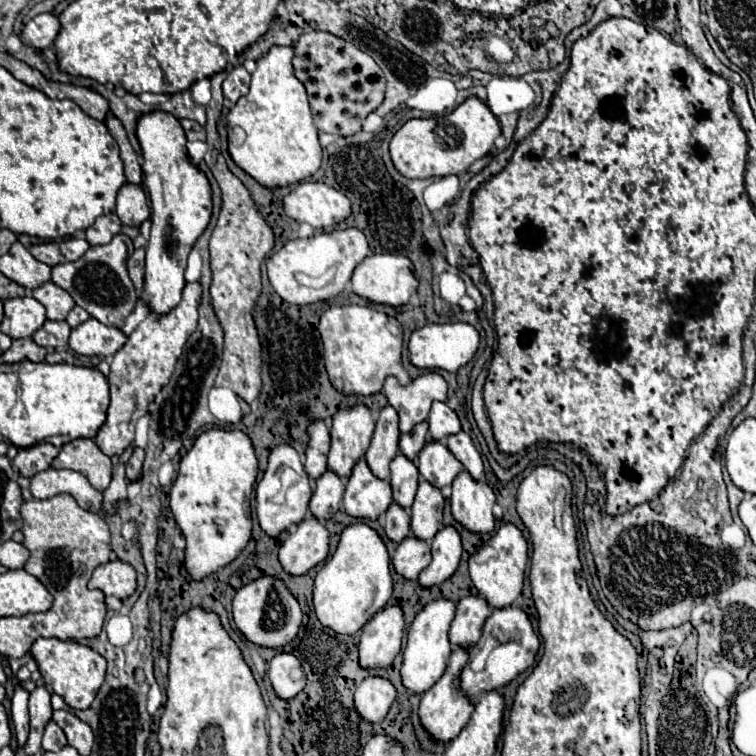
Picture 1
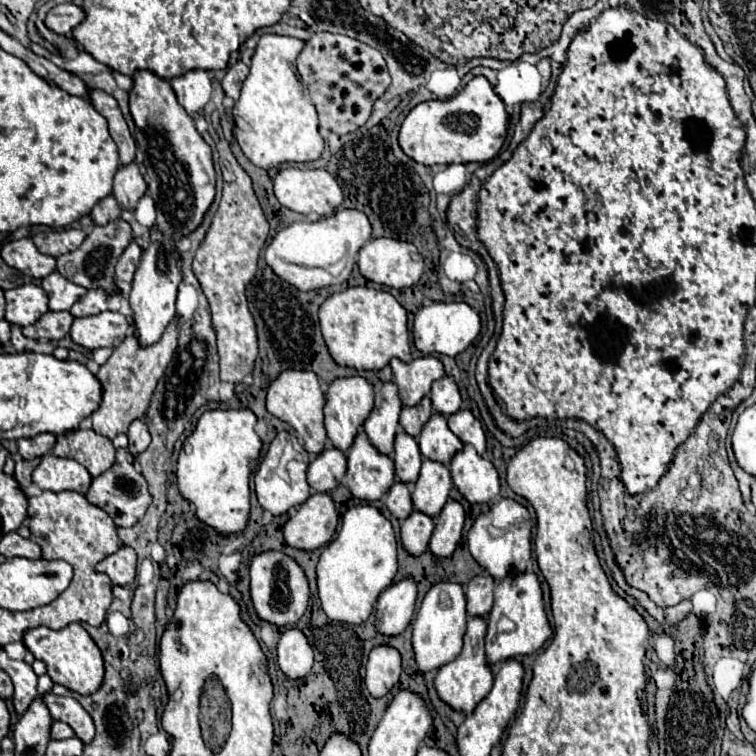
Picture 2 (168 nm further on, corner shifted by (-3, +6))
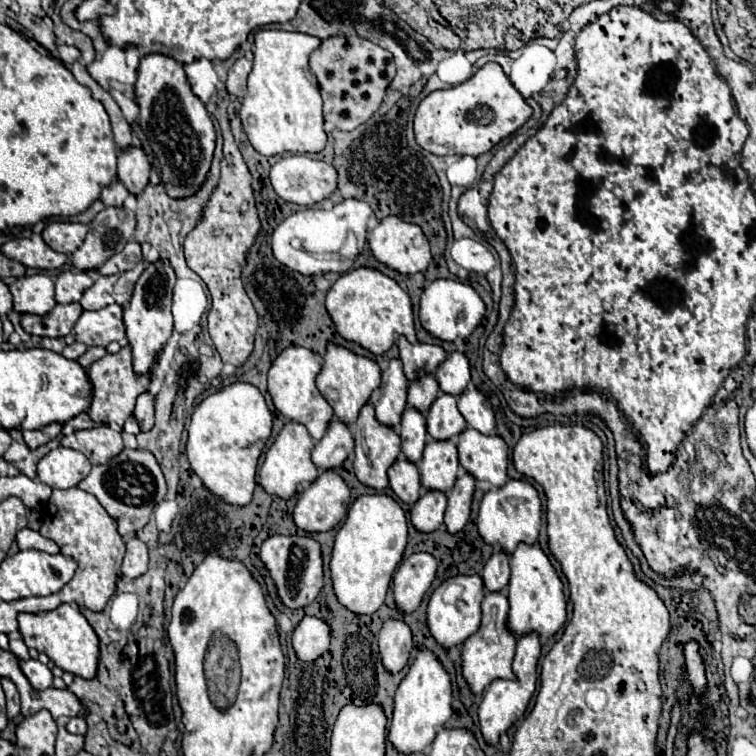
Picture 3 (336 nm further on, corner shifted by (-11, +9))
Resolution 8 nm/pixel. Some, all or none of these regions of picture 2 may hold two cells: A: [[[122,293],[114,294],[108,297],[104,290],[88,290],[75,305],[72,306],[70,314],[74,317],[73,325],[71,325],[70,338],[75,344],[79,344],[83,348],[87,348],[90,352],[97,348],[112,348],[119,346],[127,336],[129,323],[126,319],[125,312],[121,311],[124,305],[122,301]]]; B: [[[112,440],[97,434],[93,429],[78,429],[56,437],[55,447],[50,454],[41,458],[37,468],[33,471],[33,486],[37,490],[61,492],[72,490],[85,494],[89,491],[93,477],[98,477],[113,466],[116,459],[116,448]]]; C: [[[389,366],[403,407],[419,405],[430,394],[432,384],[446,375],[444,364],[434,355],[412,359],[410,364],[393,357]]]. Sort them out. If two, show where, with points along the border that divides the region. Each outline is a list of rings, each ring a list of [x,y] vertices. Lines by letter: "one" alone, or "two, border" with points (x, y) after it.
A: two, border (120, 311), (106, 309), (93, 315), (74, 317)
B: two, border (52, 453), (78, 461), (92, 477)
C: one

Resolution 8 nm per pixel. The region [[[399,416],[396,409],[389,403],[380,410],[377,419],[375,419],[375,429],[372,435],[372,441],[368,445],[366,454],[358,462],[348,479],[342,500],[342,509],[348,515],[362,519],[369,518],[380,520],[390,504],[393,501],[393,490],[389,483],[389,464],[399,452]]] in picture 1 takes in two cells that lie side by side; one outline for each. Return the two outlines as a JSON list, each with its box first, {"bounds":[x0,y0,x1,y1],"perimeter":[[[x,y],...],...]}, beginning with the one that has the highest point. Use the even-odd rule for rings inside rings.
[{"bounds":[363,403,400,481],"perimeter":[[[388,403],[375,419],[372,441],[363,456],[373,474],[381,480],[389,481],[389,464],[399,452],[400,436],[399,416]]]},{"bounds":[342,457,393,520],"perimeter":[[[362,457],[356,462],[348,479],[342,500],[342,509],[348,515],[362,519],[380,520],[393,501],[389,481],[381,480]]]}]

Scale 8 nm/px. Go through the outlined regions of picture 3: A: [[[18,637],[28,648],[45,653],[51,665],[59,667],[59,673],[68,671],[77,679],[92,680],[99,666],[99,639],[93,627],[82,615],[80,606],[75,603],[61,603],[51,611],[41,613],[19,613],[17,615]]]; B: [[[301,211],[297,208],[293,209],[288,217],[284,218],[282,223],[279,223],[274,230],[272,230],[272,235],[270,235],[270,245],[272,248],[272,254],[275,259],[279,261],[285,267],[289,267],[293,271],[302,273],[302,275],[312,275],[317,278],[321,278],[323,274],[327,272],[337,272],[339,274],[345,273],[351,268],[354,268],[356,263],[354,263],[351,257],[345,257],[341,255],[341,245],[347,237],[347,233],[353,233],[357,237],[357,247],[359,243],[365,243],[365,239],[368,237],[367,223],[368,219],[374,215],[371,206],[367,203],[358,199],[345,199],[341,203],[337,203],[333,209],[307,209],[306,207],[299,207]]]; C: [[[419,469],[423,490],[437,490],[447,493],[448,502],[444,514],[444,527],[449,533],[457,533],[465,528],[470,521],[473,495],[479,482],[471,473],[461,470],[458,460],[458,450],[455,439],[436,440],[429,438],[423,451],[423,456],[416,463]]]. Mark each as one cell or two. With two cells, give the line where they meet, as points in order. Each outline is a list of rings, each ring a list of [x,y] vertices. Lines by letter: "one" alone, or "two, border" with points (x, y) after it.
A: one
B: one
C: two, border (461, 470), (457, 474), (454, 484), (446, 492)

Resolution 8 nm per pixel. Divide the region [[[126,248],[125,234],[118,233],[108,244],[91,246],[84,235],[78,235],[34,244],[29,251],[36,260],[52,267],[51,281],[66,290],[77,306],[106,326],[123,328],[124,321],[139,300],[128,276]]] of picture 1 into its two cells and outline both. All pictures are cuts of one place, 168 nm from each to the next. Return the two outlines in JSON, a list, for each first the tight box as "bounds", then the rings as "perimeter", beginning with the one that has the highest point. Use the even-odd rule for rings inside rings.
[{"bounds":[51,233,139,328],"perimeter":[[[118,233],[108,244],[90,246],[88,251],[74,260],[52,267],[51,281],[66,290],[77,306],[89,312],[106,326],[123,328],[131,309],[136,306],[139,295],[136,294],[132,280],[128,276],[125,234]]]},{"bounds":[29,235,91,267],"perimeter":[[[78,235],[34,244],[30,246],[29,251],[39,262],[54,267],[57,264],[78,260],[88,251],[90,246],[91,244],[88,244],[84,235]]]}]

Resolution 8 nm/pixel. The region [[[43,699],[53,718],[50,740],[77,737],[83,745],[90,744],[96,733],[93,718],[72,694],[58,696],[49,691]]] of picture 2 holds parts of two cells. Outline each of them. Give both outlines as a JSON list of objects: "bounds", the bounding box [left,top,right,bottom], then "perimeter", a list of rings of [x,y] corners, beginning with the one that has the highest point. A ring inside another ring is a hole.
[{"bounds":[43,691,96,745],"perimeter":[[[49,691],[43,695],[43,699],[53,721],[59,720],[71,726],[71,729],[75,731],[75,737],[79,738],[83,745],[93,741],[96,733],[93,718],[72,694],[58,696]]]},{"bounds":[50,720,75,740],"perimeter":[[[59,720],[52,722],[50,740],[65,740],[73,737],[75,737],[75,731],[71,729],[71,726]]]}]

